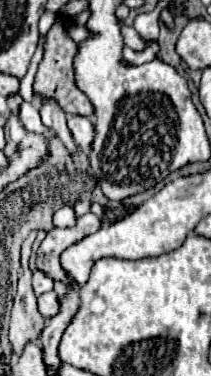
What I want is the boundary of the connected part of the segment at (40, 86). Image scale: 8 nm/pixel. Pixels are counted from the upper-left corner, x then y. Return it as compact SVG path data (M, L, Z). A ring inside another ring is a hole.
M58 16L54 26L50 28L50 32L46 34L46 42L44 42L44 56L42 62L38 66L36 72L36 82L34 82L34 92L36 98L40 96L52 96L58 100L58 104L62 106L64 112L68 114L78 114L78 116L94 116L94 106L90 104L88 96L82 94L82 90L78 90L78 86L74 84L74 56L78 54L78 44L68 36L68 18Z

